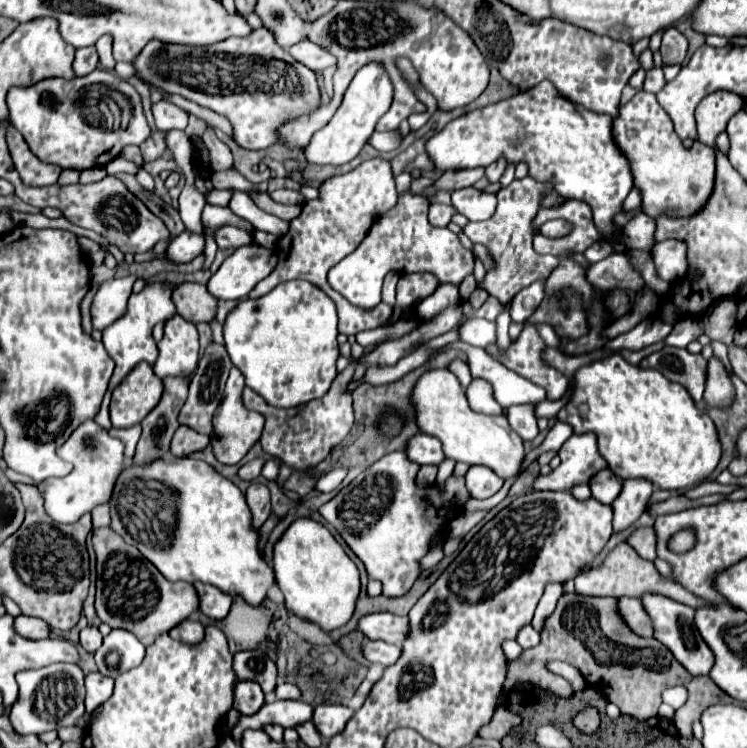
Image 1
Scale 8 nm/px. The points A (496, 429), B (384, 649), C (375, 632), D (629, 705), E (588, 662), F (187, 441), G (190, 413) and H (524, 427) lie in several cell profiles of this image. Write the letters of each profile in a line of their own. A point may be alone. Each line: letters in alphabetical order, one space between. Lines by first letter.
A
B
C
D E
F
G
H

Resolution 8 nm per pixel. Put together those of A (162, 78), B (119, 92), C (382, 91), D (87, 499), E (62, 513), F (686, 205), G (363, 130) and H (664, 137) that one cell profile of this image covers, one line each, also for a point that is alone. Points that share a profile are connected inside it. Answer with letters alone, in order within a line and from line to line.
A
B
C G
D E
F H

